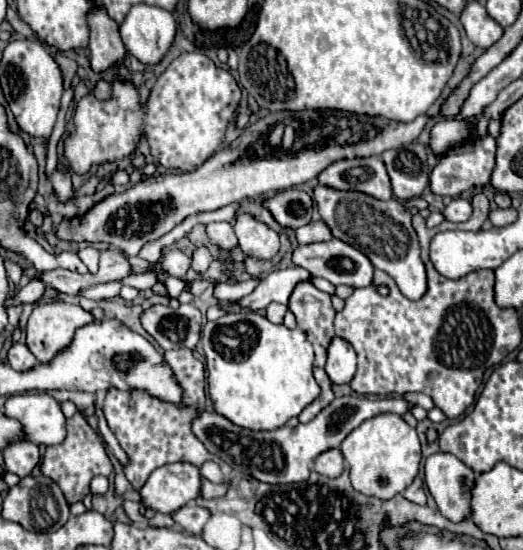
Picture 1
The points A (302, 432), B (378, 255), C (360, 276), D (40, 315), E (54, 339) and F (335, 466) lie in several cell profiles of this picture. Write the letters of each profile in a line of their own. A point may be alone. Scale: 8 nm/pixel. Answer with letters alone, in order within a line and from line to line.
A
B
C
D E
F

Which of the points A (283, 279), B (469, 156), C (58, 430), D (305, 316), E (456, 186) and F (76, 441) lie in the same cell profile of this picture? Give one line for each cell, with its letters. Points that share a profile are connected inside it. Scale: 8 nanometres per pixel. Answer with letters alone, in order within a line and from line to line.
A
B E
C
D
F

